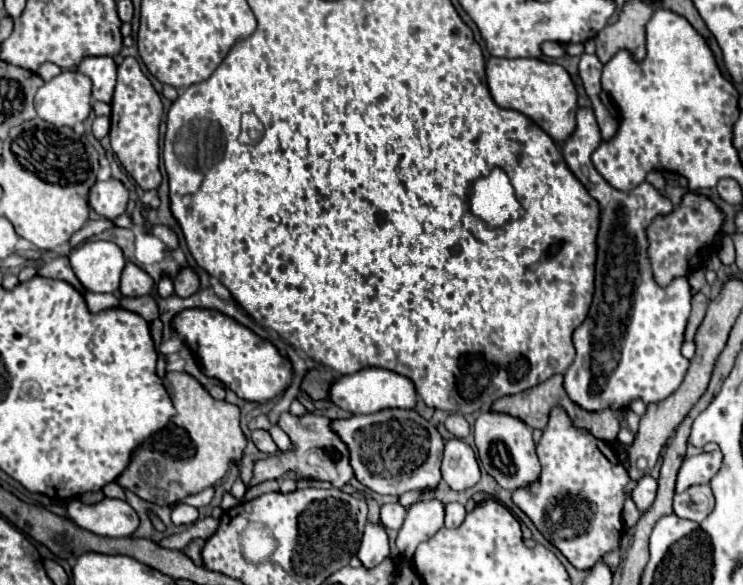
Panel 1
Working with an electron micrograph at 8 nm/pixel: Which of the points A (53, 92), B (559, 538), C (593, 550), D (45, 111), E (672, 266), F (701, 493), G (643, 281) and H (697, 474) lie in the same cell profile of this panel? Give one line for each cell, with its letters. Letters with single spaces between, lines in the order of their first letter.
A D
B C
E
F
G
H

